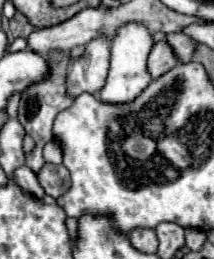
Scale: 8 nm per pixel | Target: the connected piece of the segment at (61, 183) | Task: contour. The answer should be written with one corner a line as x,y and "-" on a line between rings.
44,164
36,176
44,192
52,198
62,196
70,188
70,174
64,164

